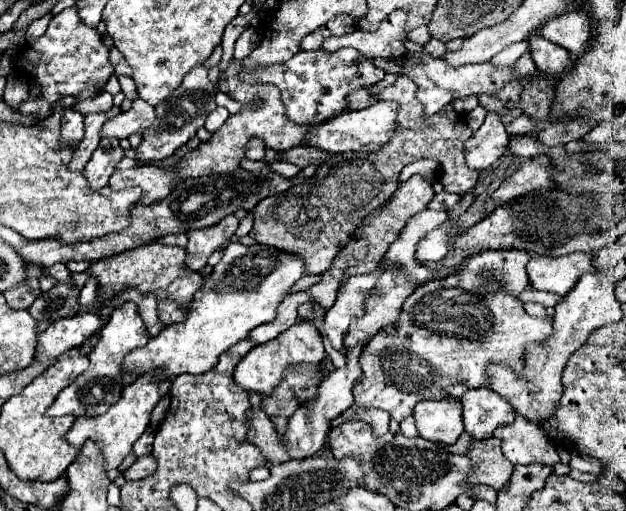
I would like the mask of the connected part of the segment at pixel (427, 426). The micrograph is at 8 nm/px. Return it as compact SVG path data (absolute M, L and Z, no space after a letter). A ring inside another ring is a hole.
M456 399L420 401L414 407L414 419L422 439L444 445L454 445L464 431L462 407Z

